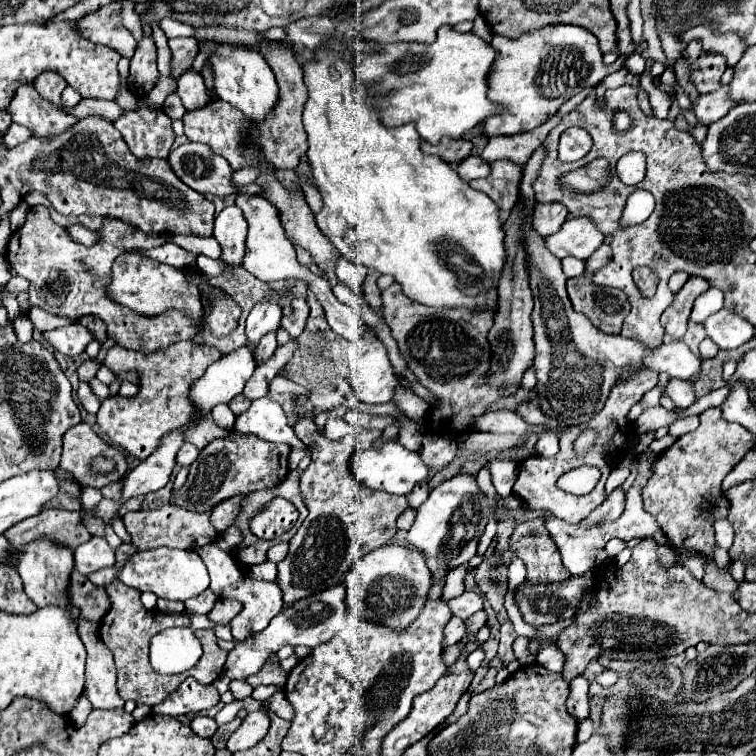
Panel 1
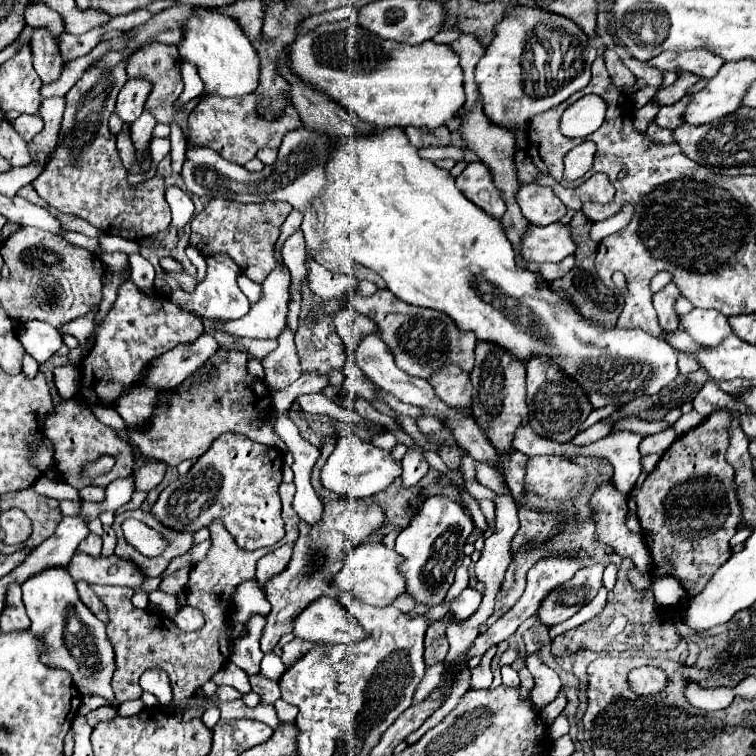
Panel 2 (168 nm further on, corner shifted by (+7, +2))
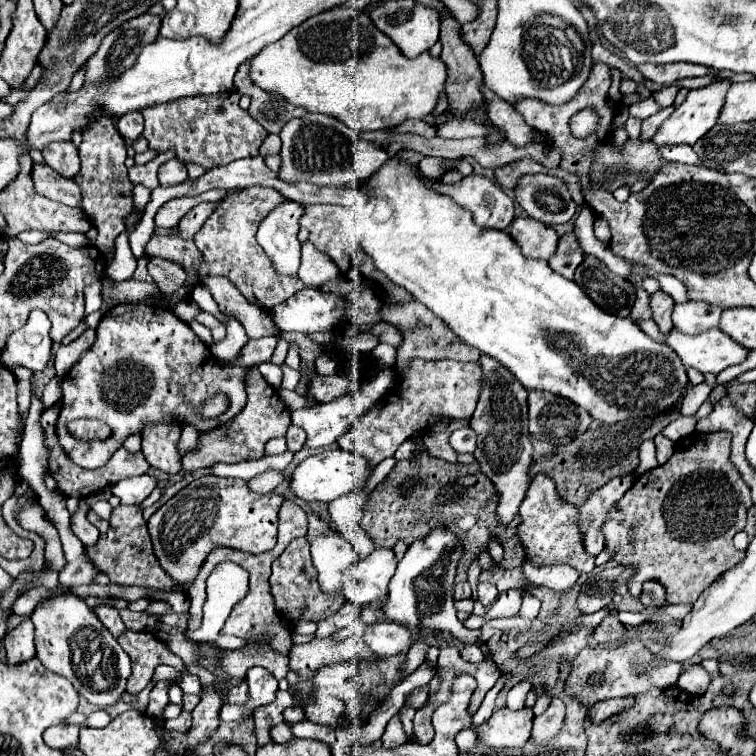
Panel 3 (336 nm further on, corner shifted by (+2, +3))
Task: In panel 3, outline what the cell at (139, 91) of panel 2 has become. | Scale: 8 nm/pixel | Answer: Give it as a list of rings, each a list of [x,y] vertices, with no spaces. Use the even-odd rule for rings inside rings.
[[[129,112],[117,120],[117,132],[123,136],[127,146],[135,142],[143,132],[143,116],[139,112]]]

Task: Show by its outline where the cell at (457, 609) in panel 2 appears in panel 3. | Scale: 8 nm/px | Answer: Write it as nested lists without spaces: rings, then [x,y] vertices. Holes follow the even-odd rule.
[[[479,582],[479,586],[477,586],[477,596],[479,596],[479,602],[481,602],[483,606],[491,606],[491,604],[497,600],[499,592],[497,592],[495,584]]]

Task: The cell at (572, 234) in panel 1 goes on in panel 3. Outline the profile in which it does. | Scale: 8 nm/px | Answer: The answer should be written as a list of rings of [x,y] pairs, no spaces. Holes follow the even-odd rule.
[[[515,218],[509,236],[519,244],[521,254],[533,260],[549,260],[557,250],[557,232],[531,218]]]

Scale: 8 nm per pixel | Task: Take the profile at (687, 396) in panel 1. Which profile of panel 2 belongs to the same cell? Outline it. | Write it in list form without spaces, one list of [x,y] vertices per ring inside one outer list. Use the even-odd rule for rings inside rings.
[[[708,381],[704,383],[704,387],[700,389],[700,393],[694,397],[692,401],[692,407],[702,415],[702,417],[708,417],[716,407],[730,407],[734,409],[736,413],[746,413],[748,409],[744,405],[740,405],[736,399],[732,399],[728,393],[724,393],[716,383]]]

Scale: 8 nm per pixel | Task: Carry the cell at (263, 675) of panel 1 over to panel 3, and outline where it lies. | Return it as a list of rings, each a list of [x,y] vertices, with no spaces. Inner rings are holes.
[[[277,692],[277,700],[269,706],[263,706],[255,712],[255,738],[257,738],[257,748],[265,746],[265,744],[271,744],[271,736],[269,736],[269,730],[277,724],[281,724],[284,721],[283,710],[289,708],[289,706],[301,706],[299,702],[293,700],[293,696],[289,692]]]

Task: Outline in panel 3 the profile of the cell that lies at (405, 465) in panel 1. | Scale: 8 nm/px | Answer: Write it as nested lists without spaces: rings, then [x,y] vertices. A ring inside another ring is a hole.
[[[339,448],[337,450],[325,450],[321,454],[305,458],[293,470],[291,482],[289,482],[289,494],[293,494],[293,498],[303,500],[303,502],[331,502],[331,500],[351,492],[353,488],[363,486],[369,476],[371,476],[369,464],[365,460],[361,462],[355,454],[339,450]]]

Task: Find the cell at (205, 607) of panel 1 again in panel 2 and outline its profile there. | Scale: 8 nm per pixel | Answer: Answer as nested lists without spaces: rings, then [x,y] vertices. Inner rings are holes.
[[[248,579],[236,587],[232,595],[232,611],[232,617],[240,623],[248,621],[252,613],[266,615],[270,611],[270,603],[258,585],[258,579]]]

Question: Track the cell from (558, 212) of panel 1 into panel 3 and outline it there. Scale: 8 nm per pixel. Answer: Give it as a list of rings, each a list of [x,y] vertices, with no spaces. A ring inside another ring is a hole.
[[[525,174],[513,192],[527,216],[547,226],[563,224],[577,212],[577,204],[571,198],[567,184],[557,176]]]

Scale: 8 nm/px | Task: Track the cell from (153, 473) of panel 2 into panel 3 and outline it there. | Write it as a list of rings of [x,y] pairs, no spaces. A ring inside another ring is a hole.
[[[143,474],[143,476],[127,478],[127,480],[121,480],[121,482],[113,484],[111,492],[121,498],[121,504],[139,506],[151,494],[151,490],[155,486],[157,486],[157,480],[149,474]]]

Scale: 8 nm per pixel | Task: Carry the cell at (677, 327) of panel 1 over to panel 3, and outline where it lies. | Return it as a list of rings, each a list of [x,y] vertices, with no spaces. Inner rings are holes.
[[[655,292],[649,300],[649,308],[651,308],[651,318],[655,320],[655,324],[659,326],[659,332],[661,334],[669,334],[673,330],[673,324],[671,324],[671,312],[673,312],[673,298],[667,296],[665,292]]]

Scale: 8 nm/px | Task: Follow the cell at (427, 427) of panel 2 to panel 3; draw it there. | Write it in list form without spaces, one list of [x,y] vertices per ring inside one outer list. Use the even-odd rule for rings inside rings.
[[[465,426],[465,428],[459,428],[459,430],[455,430],[453,434],[451,434],[451,446],[455,448],[455,452],[469,452],[469,454],[473,454],[473,450],[475,450],[475,432],[473,432],[473,428],[471,426]]]

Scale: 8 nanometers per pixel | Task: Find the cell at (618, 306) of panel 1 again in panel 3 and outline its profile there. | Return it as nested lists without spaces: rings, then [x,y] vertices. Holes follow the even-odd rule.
[[[585,256],[573,280],[605,312],[621,318],[631,314],[631,308],[637,298],[635,286],[629,280],[613,274],[599,258]]]

